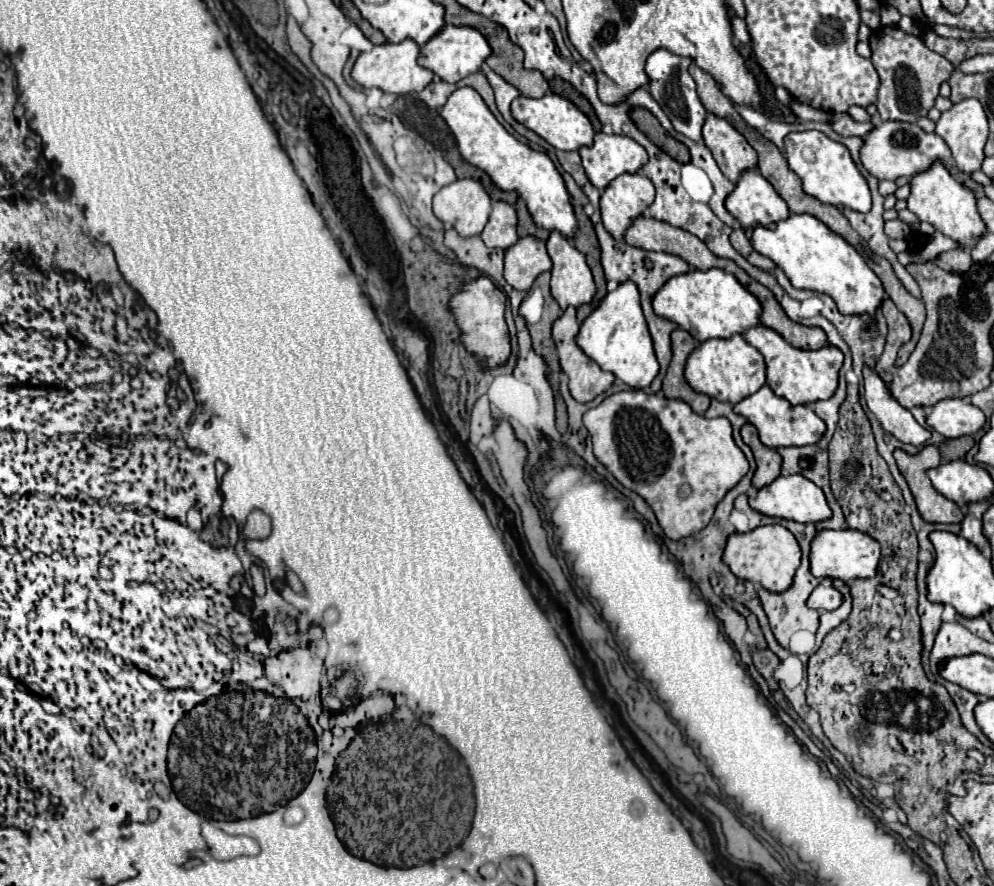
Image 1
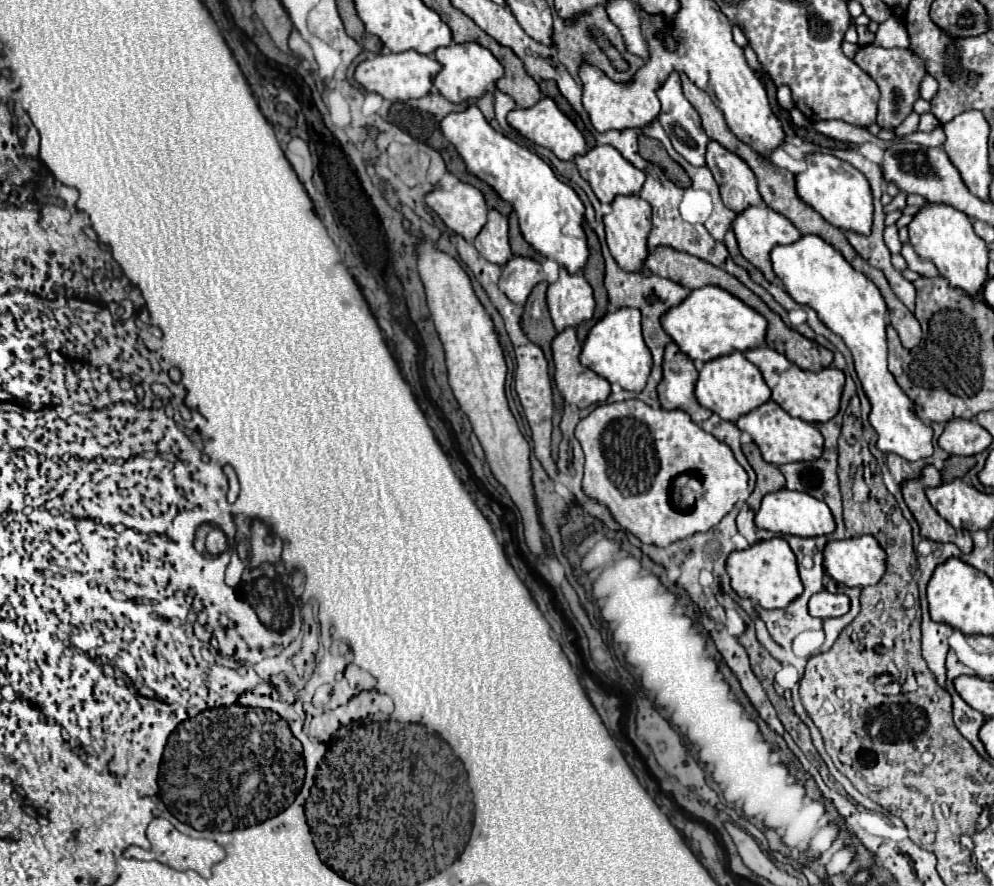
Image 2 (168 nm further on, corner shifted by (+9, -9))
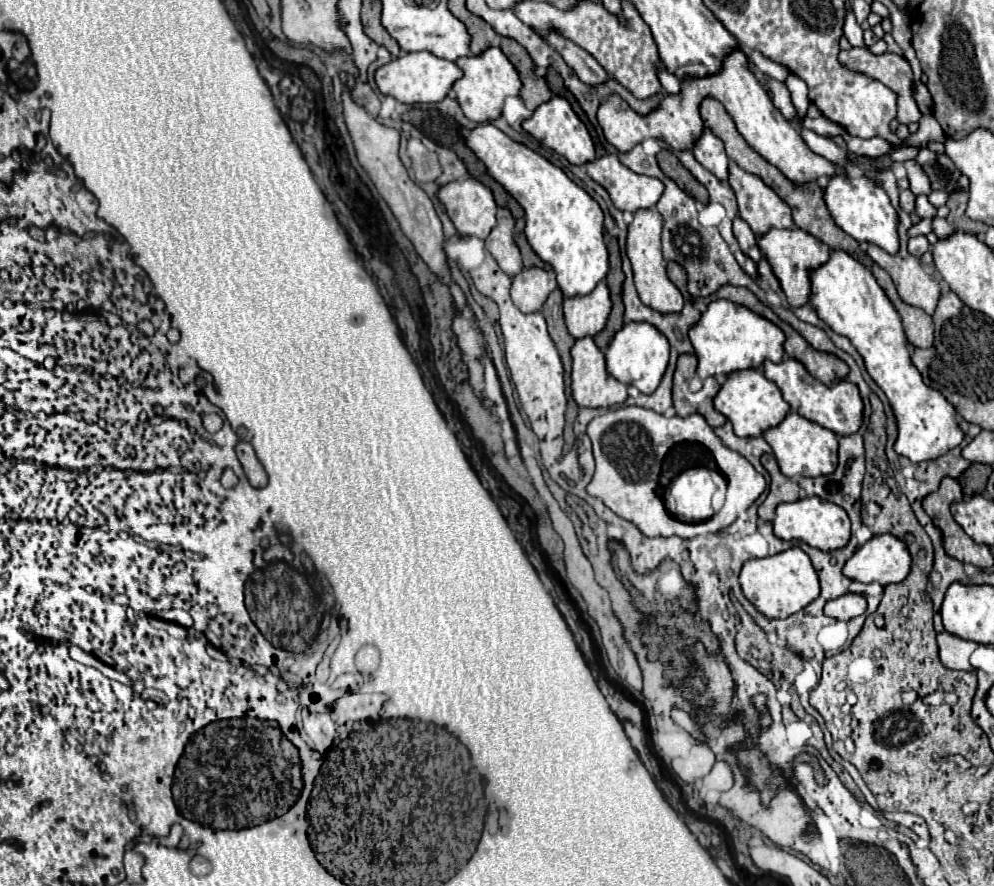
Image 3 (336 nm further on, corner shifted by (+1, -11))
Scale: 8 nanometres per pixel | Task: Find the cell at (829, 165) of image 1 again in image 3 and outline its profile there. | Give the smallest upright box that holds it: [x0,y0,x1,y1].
[823,174,899,254]

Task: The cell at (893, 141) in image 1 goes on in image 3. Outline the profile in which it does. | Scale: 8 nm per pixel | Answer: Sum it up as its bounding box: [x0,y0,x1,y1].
[915,148,959,194]

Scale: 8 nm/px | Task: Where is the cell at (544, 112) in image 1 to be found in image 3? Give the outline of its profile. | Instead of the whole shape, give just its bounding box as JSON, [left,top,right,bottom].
[523,98,595,164]

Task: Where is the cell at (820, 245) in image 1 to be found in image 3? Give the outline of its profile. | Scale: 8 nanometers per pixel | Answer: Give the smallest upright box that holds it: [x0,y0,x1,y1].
[809,250,963,462]

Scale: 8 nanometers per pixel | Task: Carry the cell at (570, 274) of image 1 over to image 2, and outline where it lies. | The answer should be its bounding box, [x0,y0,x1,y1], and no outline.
[547,270,595,332]

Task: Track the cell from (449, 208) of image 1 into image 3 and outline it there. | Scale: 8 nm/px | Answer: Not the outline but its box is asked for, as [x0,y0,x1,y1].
[437,178,497,240]

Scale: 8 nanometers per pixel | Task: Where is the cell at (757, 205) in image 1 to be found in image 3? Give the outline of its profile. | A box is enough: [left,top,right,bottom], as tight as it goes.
[757,228,829,306]

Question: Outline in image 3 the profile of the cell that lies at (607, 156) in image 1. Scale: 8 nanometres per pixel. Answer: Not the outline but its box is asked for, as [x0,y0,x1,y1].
[585,154,663,212]

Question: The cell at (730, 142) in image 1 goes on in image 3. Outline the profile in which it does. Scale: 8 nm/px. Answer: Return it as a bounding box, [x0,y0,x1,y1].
[729,162,793,236]

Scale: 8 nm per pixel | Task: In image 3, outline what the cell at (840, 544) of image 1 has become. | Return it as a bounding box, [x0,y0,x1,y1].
[843,534,911,586]

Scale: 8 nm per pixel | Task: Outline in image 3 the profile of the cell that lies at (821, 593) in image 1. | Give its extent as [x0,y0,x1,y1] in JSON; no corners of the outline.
[823,592,867,622]

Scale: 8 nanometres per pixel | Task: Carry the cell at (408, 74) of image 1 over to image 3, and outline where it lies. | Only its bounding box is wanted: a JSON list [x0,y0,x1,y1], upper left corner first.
[375,52,463,104]

